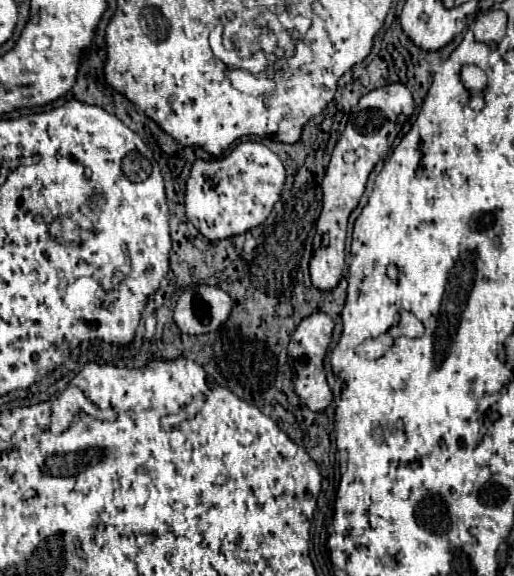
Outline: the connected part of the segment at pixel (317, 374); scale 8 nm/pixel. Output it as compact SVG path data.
M317 312L301 320L301 324L297 326L289 342L289 356L293 358L293 368L295 368L295 380L293 380L295 392L313 412L325 410L333 400L333 394L325 380L325 368L323 368L323 360L327 354L327 346L331 342L331 334L333 334L333 320L327 314Z

